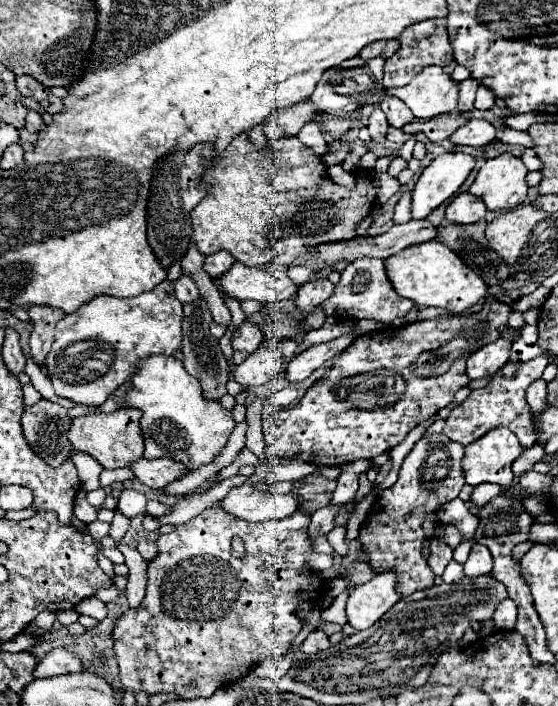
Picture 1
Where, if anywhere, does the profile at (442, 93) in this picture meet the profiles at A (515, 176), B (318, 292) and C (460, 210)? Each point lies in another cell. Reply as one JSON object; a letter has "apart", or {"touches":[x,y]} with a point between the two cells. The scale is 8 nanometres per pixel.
{"A":"apart","B":"apart","C":"apart"}

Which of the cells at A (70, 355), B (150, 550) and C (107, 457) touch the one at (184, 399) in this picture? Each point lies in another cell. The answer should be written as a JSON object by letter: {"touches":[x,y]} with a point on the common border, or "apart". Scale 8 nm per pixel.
{"A":{"touches":[147,357]},"B":"apart","C":{"touches":[139,424]}}

